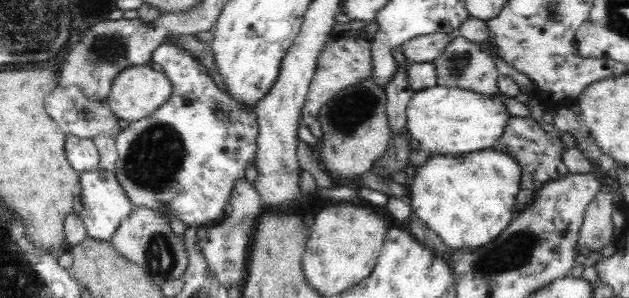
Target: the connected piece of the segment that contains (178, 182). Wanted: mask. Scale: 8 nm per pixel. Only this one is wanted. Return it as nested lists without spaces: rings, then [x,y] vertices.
[[[167,38],[154,49],[151,60],[151,63],[162,66],[161,72],[172,82],[173,93],[165,105],[148,117],[130,123],[117,135],[115,142],[119,158],[115,175],[135,207],[152,207],[163,219],[178,219],[187,227],[214,225],[226,216],[234,181],[242,179],[246,167],[255,161],[259,132],[256,108],[234,104],[229,95],[218,88],[204,66]]]

